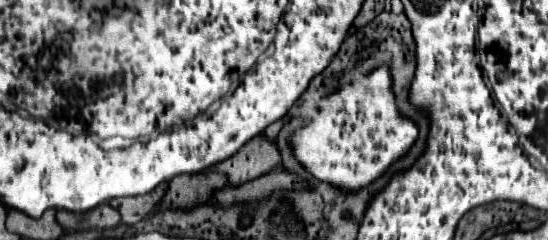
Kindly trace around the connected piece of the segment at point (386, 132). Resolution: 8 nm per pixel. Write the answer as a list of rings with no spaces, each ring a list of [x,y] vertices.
[[[387,66],[321,100],[319,114],[291,136],[295,156],[317,180],[347,190],[359,190],[373,182],[395,158],[401,158],[415,140],[417,126],[397,112]]]

